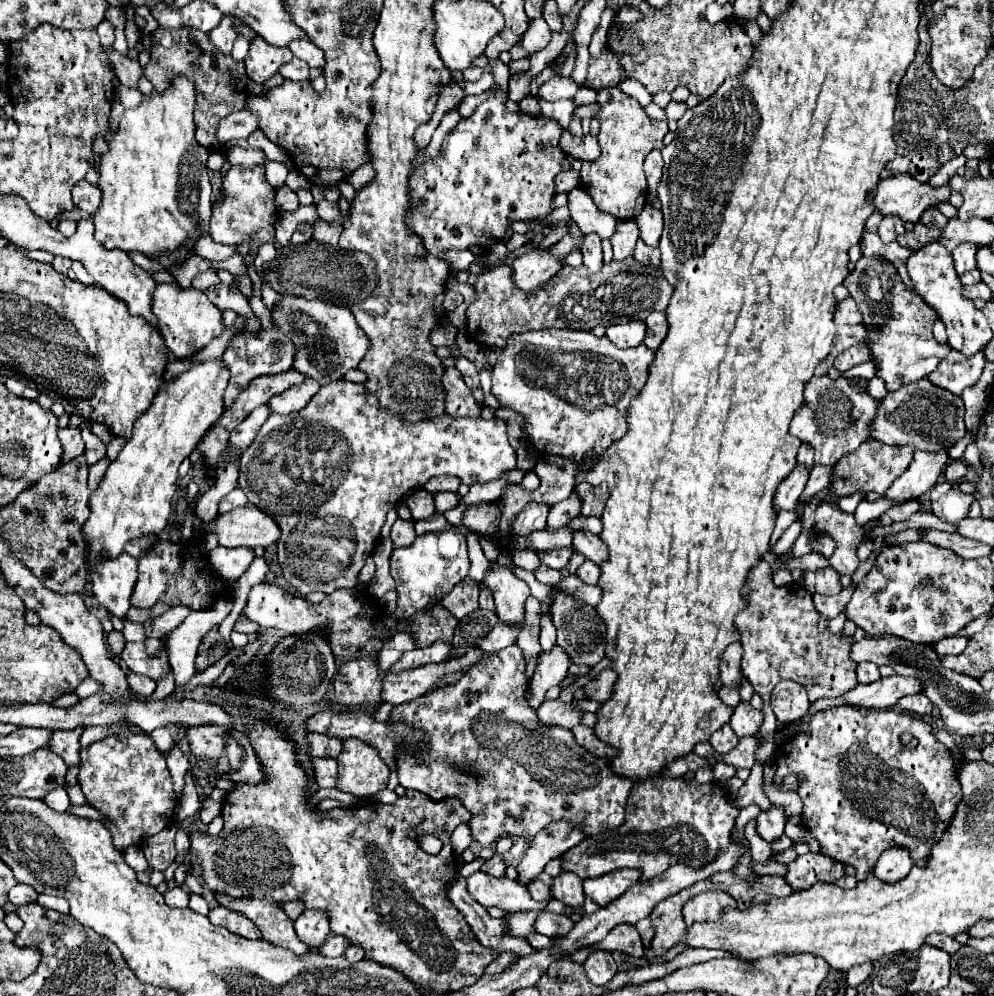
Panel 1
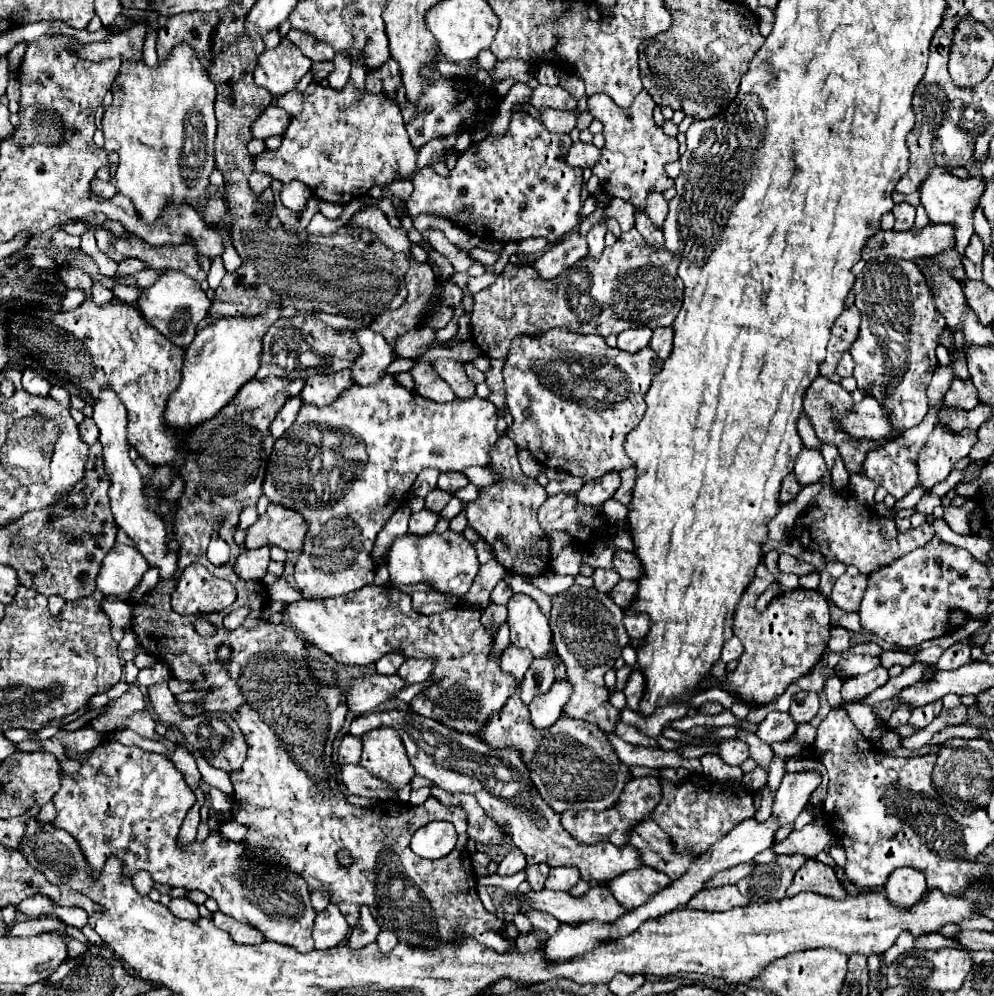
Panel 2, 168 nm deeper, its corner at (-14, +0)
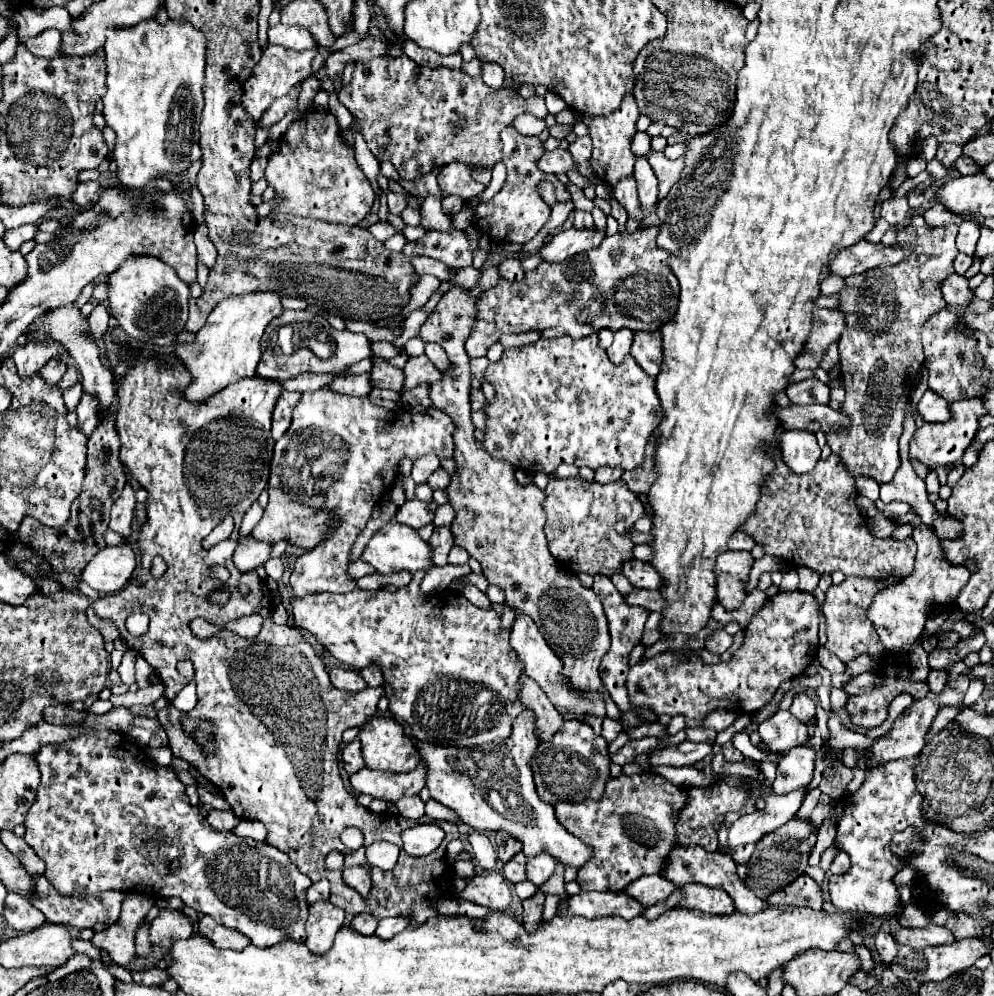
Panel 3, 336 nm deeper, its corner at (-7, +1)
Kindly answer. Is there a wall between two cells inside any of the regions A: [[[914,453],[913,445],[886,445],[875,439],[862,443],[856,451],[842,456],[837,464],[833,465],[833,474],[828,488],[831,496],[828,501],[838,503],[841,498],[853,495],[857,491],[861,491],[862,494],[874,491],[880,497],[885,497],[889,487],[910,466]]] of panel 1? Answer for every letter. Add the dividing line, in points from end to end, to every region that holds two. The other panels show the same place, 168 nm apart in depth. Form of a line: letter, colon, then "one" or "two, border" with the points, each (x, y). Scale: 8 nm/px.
A: one

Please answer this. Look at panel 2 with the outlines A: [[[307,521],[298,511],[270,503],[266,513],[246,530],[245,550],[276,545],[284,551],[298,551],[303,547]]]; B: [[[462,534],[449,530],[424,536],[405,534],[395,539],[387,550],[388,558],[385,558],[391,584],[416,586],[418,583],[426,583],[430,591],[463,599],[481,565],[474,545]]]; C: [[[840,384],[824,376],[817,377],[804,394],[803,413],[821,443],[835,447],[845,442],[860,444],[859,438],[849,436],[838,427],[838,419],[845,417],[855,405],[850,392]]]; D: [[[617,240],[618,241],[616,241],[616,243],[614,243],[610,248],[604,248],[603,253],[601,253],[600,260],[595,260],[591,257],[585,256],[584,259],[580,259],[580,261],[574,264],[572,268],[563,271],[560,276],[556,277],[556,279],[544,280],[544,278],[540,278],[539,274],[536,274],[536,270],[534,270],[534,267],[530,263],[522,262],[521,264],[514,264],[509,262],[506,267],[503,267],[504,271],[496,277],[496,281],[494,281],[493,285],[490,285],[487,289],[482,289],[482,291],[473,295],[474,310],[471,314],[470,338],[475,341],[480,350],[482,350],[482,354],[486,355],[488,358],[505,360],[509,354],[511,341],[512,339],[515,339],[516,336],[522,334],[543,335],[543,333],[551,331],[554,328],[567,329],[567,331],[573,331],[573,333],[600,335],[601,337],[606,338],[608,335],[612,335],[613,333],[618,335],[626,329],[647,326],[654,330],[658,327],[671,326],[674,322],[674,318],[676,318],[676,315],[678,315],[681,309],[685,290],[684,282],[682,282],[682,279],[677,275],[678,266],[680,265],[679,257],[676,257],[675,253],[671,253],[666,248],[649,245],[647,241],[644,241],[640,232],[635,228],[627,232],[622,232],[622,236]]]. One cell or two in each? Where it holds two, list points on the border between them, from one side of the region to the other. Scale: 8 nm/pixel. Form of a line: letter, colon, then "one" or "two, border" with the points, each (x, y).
A: one
B: one
C: one
D: one

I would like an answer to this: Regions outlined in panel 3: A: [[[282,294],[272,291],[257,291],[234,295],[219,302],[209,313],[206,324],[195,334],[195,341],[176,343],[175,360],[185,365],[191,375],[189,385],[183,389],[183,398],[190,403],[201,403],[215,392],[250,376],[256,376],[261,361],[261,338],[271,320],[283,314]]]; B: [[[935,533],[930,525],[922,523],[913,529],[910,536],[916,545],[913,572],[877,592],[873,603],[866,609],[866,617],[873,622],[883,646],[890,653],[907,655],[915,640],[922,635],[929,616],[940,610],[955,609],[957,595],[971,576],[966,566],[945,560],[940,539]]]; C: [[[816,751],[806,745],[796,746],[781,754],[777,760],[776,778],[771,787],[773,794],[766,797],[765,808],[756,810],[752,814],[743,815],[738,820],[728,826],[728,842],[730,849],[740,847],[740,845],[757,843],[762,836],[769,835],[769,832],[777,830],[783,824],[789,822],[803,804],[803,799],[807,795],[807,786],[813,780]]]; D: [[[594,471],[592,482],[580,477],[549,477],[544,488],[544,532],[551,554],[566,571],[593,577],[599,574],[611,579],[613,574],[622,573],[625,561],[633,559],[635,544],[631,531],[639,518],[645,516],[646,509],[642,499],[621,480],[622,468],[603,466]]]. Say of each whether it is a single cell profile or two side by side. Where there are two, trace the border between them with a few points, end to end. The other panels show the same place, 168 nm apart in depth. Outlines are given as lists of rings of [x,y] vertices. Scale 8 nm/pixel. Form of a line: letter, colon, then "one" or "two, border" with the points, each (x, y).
A: one
B: one
C: two, border (805, 787), (797, 787), (792, 791), (782, 794), (773, 793)
D: two, border (620, 479), (609, 483), (594, 481)

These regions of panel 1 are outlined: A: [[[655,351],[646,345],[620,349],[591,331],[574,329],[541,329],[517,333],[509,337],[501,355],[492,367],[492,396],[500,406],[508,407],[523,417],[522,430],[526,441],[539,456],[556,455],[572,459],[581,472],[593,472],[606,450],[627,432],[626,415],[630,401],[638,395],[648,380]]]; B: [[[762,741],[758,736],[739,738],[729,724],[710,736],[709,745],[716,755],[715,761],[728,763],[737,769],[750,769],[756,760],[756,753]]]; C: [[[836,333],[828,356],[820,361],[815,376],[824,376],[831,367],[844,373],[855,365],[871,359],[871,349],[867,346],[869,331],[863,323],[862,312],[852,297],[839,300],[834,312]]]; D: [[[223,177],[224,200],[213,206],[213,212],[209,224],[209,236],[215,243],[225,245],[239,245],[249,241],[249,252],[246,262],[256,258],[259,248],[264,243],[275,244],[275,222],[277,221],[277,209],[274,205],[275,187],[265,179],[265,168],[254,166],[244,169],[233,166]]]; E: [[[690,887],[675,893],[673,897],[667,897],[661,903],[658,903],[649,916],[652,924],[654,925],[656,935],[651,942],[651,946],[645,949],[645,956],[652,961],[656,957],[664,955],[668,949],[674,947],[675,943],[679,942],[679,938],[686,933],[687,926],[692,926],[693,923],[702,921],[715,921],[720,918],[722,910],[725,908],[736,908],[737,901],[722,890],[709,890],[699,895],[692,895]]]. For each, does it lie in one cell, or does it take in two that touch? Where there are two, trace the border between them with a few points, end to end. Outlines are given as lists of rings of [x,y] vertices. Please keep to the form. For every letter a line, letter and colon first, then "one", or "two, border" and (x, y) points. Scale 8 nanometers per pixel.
A: one
B: two, border (740, 738), (725, 755), (716, 755)
C: two, border (866, 344), (852, 345), (845, 348), (835, 358), (832, 363), (833, 366)
D: one
E: two, border (693, 897), (681, 907), (683, 921), (687, 925)

